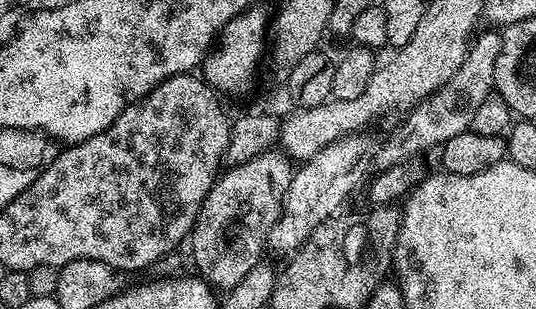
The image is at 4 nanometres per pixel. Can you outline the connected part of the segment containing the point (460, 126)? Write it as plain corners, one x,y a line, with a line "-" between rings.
487,28
484,34
479,32
474,35
461,68
457,68
457,72
453,72
453,76
441,88
437,88
437,92
433,92
425,100
421,100
421,104
414,106
408,114
402,115
400,122
403,123
384,142
378,143
373,159
373,166
376,171
393,168
393,164
401,164
412,156
423,156
426,150
431,150
434,146
435,149
442,148
445,140
453,140
453,136
461,136
461,132
470,130
471,121
473,115
477,112
477,107
495,89
495,69
497,68
497,56
501,56
502,39
502,33
495,28

